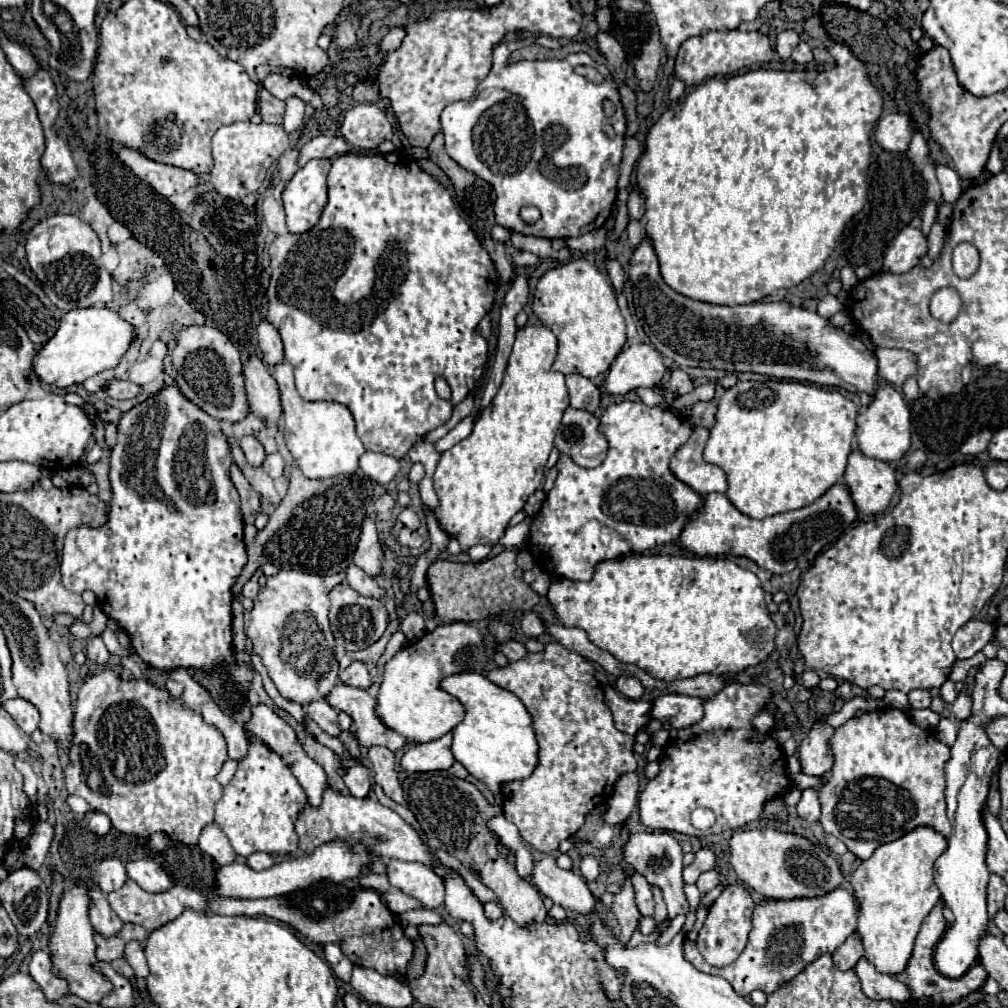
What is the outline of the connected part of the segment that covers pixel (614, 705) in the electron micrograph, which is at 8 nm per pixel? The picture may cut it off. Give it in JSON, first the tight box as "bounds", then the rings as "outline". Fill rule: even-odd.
{"bounds":[604,686,650,734],"outline":[[[612,686],[604,688],[604,700],[606,706],[610,708],[612,716],[614,716],[614,724],[618,730],[622,730],[624,734],[636,734],[638,730],[642,730],[648,722],[648,710],[650,710],[650,702],[642,702],[642,700],[630,700],[622,694],[618,694]]]}

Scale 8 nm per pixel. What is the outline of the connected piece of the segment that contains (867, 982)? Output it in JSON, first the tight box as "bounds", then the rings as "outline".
{"bounds":[854,958,910,1002],"outline":[[[866,958],[858,960],[858,964],[854,966],[854,972],[858,974],[858,978],[862,982],[862,992],[872,1000],[906,1002],[910,996],[908,986],[904,986],[890,974],[878,974],[878,970],[874,970],[874,966],[870,966],[870,962],[866,962]]]}

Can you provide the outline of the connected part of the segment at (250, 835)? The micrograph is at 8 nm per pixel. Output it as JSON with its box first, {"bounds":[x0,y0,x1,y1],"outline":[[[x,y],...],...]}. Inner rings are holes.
{"bounds":[216,740,306,856],"outline":[[[262,740],[248,744],[248,754],[238,760],[234,778],[224,788],[224,796],[216,804],[216,824],[226,832],[232,848],[240,856],[256,850],[268,854],[292,854],[298,848],[294,822],[306,808],[306,794],[288,764]]]}

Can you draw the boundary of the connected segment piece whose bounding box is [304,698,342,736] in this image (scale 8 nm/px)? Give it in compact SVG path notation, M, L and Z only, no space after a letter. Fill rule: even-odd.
M322 698L322 700L314 700L312 704L308 704L306 708L306 714L308 716L312 716L314 720L316 720L316 724L324 730L324 732L328 732L328 734L332 734L332 736L340 736L340 726L338 726L338 712L326 702L326 698Z

